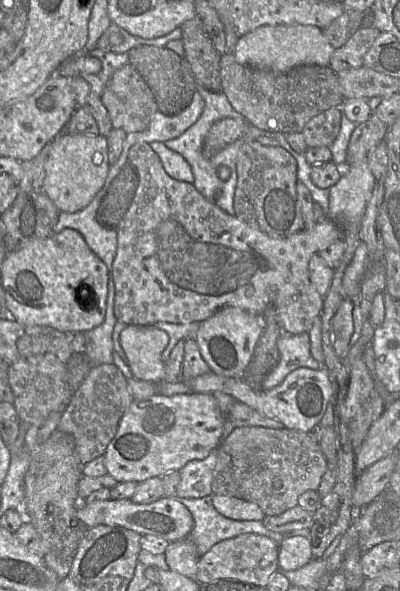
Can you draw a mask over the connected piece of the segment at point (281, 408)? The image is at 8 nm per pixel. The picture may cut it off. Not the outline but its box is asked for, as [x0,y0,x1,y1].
[183,367,333,432]

